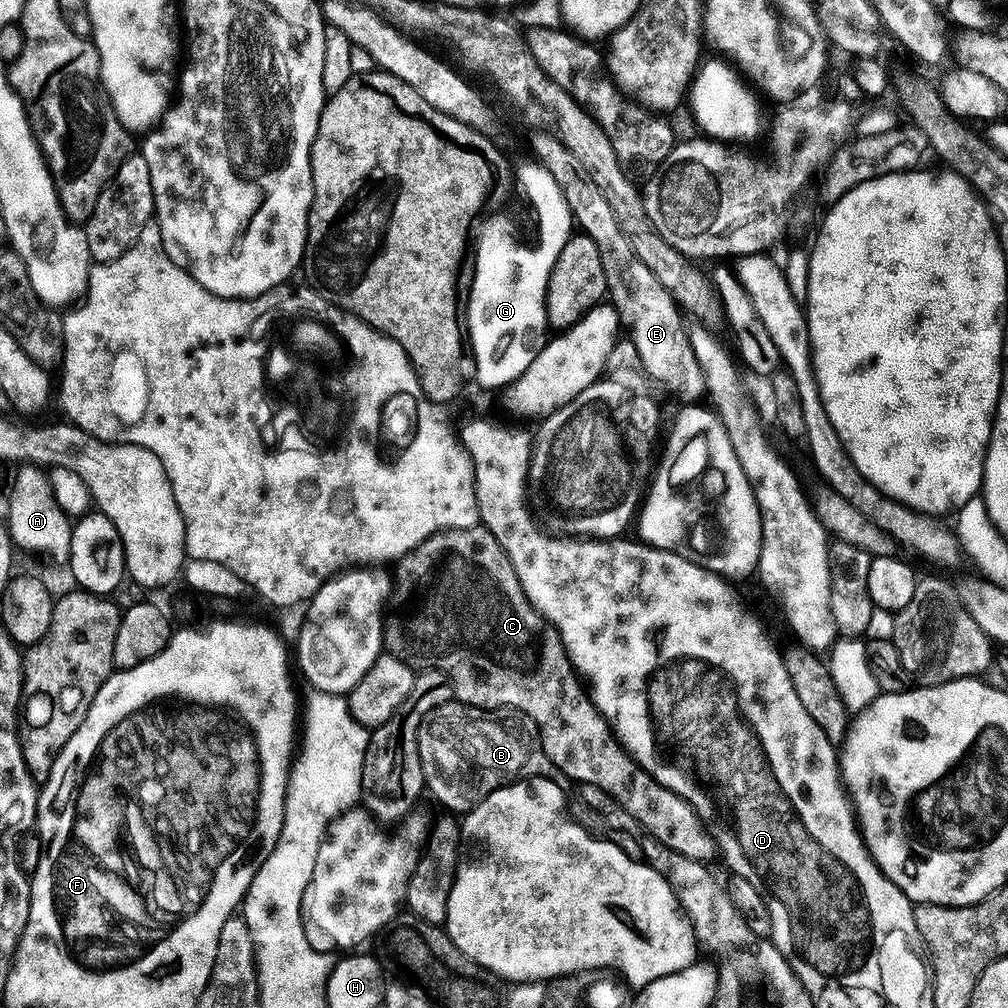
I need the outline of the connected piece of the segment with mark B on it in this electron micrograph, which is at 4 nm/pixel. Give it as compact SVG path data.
M449 702L438 706L434 710L430 710L430 714L426 714L422 718L422 722L415 727L416 730L416 750L420 756L420 765L424 768L424 778L429 789L433 788L432 796L440 804L445 804L447 811L452 814L463 814L469 812L479 800L484 800L494 790L498 790L507 784L513 784L519 780L529 780L532 776L547 776L549 778L557 775L556 767L552 761L549 749L543 740L540 739L540 731L536 729L536 723L523 714L497 714L492 710L483 708L471 708L469 704L461 704L459 702Z

